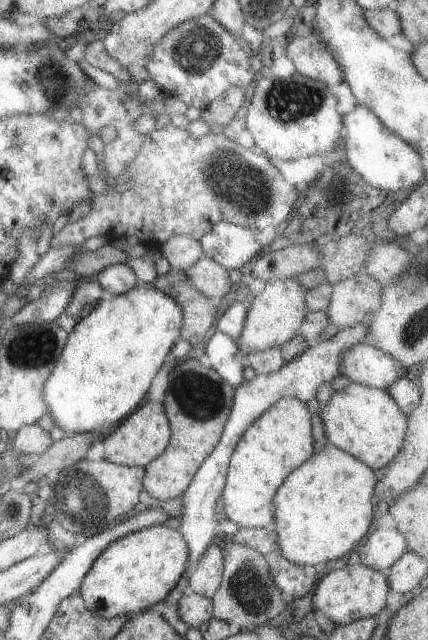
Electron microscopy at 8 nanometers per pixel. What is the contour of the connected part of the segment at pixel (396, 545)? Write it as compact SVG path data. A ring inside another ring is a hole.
M395 528L373 530L357 551L358 563L374 570L387 570L406 550L404 537Z

